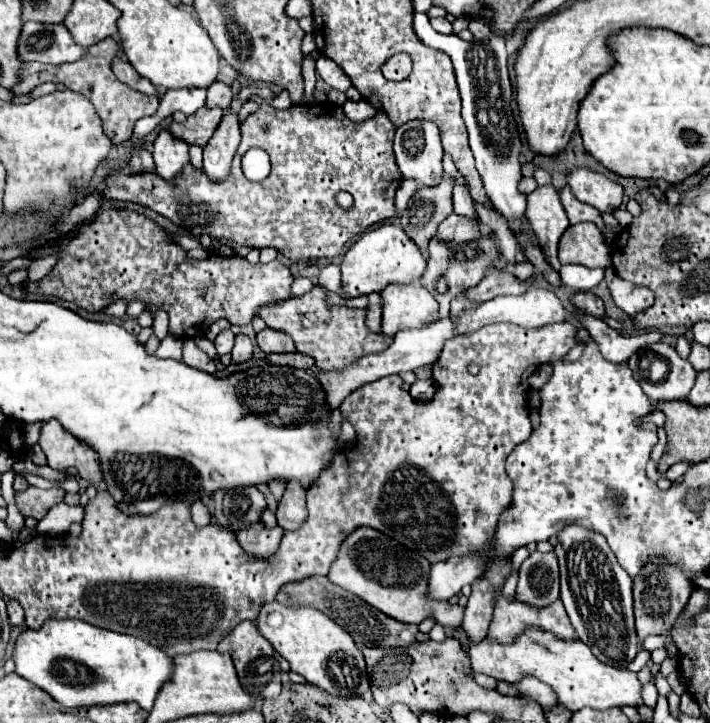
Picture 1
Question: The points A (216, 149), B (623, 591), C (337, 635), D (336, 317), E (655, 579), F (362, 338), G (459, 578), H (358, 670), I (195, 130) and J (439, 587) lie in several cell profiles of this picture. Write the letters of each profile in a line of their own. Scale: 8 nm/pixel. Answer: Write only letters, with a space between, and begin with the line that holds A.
A
B
C H
D F
E
G J
I

